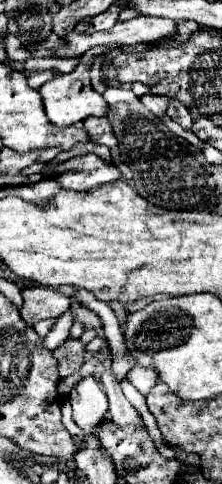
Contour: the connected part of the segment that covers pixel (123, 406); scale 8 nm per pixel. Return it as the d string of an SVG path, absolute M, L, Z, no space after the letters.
M103 368L101 372L101 384L105 388L105 394L109 398L109 416L117 426L141 426L139 412L129 404L129 400L123 396L121 386L111 372L111 368Z

